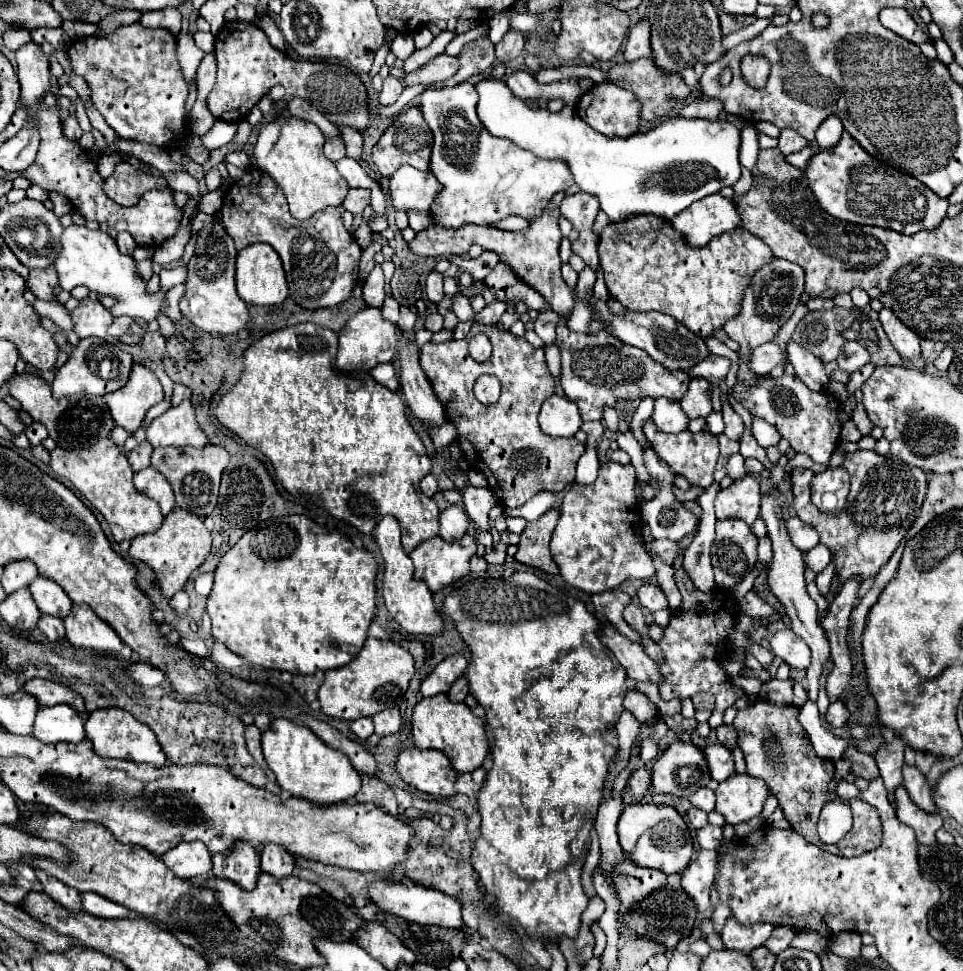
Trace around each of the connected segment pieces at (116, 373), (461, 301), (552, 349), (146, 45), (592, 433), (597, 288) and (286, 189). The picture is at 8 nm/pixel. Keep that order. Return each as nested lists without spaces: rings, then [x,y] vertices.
[[[84,338],[78,342],[78,346],[72,348],[66,364],[62,364],[56,370],[56,376],[52,382],[52,394],[54,398],[62,398],[62,396],[72,396],[72,394],[104,396],[108,392],[116,392],[128,382],[132,366],[134,366],[132,356],[120,350],[118,346],[102,338]]]
[[[462,294],[452,296],[452,308],[450,308],[450,310],[452,310],[452,312],[458,316],[458,320],[462,320],[462,322],[474,320],[474,312],[472,312],[472,308],[470,308],[470,302],[468,302],[468,298],[462,296]]]
[[[556,344],[546,346],[544,352],[546,352],[546,362],[548,362],[548,368],[550,368],[550,374],[554,378],[558,378],[560,376],[560,350],[558,350],[558,346]]]
[[[140,22],[120,26],[108,36],[86,36],[74,40],[66,50],[72,70],[86,80],[92,90],[92,102],[104,116],[106,124],[122,140],[138,140],[146,144],[166,146],[182,138],[184,130],[184,102],[188,96],[188,86],[182,78],[182,70],[176,60],[176,38],[164,28],[146,28]]]
[[[584,422],[582,426],[580,426],[586,434],[588,434],[588,446],[598,446],[598,442],[602,440],[602,432],[604,432],[604,428],[602,428],[602,424],[600,422]]]
[[[602,266],[596,268],[596,284],[594,284],[594,294],[608,300],[608,288],[606,288],[606,282],[604,282],[604,270]]]
[[[278,116],[274,122],[264,124],[254,144],[256,164],[272,176],[272,180],[288,200],[290,214],[298,220],[308,220],[328,206],[340,206],[348,192],[348,182],[340,178],[334,162],[324,156],[322,146],[324,146],[324,134],[318,130],[316,124],[288,116]]]

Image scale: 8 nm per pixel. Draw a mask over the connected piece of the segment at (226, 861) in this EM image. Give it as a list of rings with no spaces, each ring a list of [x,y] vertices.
[[[240,846],[236,854],[214,854],[212,874],[238,884],[242,890],[254,890],[260,876],[260,856],[250,846]]]

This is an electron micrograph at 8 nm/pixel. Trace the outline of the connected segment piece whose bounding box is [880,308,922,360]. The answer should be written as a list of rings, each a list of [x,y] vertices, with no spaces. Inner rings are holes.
[[[884,308],[880,312],[880,322],[884,332],[888,334],[892,346],[896,348],[896,352],[902,358],[910,358],[910,360],[918,360],[922,356],[922,340],[918,334],[914,334],[908,326],[904,326],[904,322],[900,322],[896,318],[896,314],[892,314],[892,310]]]

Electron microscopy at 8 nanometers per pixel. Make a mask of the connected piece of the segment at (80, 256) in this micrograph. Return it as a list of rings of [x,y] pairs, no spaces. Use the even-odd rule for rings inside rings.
[[[66,226],[60,236],[60,254],[54,262],[62,290],[74,290],[84,284],[88,290],[96,290],[106,296],[116,296],[118,304],[112,308],[114,316],[130,316],[142,320],[154,320],[162,312],[164,292],[160,290],[154,296],[146,296],[146,284],[136,276],[134,258],[120,254],[112,236],[104,230],[90,230],[86,226]]]

